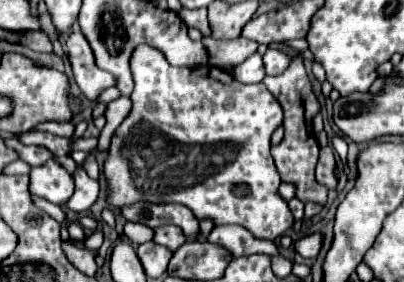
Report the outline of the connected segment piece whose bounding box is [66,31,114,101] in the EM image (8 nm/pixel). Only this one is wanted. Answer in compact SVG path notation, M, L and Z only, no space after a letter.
M74 31L68 35L68 59L74 71L74 79L80 87L80 91L88 99L96 99L98 93L110 85L114 85L114 77L102 69L96 67L92 49L82 35L82 31Z

